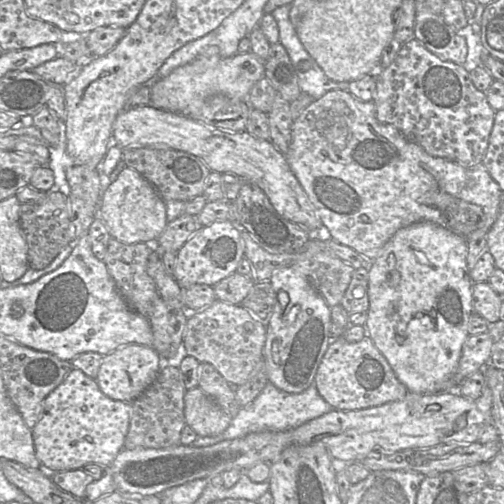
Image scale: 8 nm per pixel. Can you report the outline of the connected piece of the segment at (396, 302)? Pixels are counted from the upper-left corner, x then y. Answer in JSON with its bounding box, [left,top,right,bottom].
[366,221,474,394]

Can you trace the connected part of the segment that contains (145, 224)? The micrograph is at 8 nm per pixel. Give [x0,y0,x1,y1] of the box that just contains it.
[100,167,166,244]

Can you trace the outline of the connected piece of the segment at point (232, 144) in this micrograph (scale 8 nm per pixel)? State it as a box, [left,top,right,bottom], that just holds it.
[112,105,323,231]

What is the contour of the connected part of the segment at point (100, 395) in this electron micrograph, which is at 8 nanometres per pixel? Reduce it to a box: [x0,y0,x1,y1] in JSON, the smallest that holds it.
[32,368,132,473]

